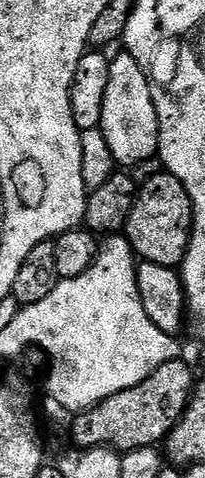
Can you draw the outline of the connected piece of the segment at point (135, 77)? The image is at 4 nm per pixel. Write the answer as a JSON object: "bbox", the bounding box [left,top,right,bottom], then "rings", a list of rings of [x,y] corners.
{"bbox":[100,52,158,165],"rings":[[[119,52],[119,56],[115,55],[110,61],[108,94],[104,94],[100,127],[104,138],[108,138],[108,150],[112,150],[115,165],[142,164],[145,160],[153,161],[158,151],[158,115],[145,70],[129,52]]]}

